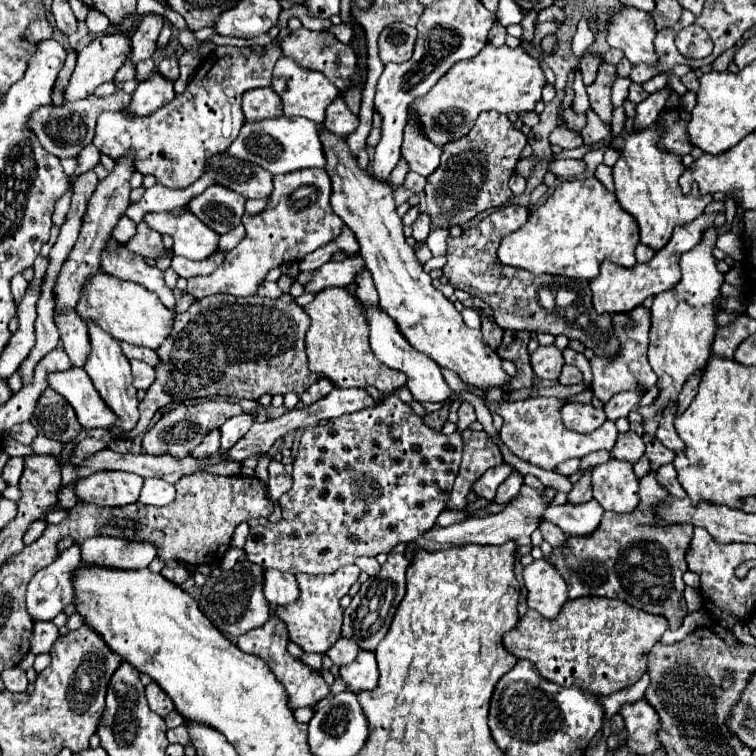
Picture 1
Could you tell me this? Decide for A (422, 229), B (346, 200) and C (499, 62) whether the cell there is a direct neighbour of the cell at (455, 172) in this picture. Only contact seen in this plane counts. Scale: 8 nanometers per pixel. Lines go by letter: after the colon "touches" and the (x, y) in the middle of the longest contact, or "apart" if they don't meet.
A: touches (430, 219)
B: apart
C: touches (474, 124)

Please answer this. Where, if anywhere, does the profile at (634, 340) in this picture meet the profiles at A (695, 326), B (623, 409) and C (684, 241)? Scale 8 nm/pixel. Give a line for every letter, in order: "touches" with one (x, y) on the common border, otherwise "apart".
A: touches (647, 349)
B: touches (623, 391)
C: touches (627, 311)

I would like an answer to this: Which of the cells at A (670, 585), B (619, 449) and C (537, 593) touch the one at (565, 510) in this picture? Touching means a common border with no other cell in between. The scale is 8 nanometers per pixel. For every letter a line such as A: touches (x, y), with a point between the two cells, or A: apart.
A: touches (591, 531)
B: apart
C: apart

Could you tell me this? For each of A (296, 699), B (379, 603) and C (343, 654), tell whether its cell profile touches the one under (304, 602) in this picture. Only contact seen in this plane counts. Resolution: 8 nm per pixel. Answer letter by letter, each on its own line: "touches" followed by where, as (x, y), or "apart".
A: touches (284, 625)
B: touches (342, 622)
C: touches (333, 643)

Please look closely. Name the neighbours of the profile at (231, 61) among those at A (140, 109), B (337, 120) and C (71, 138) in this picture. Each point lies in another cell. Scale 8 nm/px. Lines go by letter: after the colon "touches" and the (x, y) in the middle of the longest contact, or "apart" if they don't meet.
A: touches (150, 114)
B: apart
C: touches (96, 120)

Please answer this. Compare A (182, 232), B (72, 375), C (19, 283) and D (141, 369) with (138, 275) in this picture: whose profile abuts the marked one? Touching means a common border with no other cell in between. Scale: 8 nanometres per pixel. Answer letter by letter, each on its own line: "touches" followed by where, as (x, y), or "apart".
A: apart
B: apart
C: apart
D: apart

